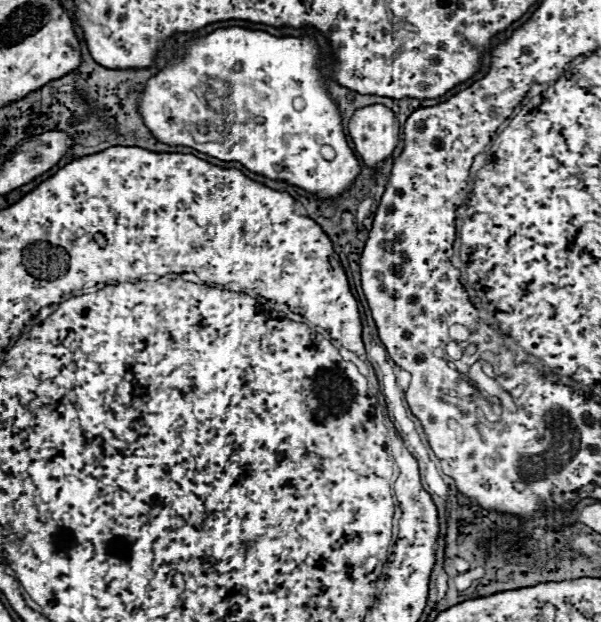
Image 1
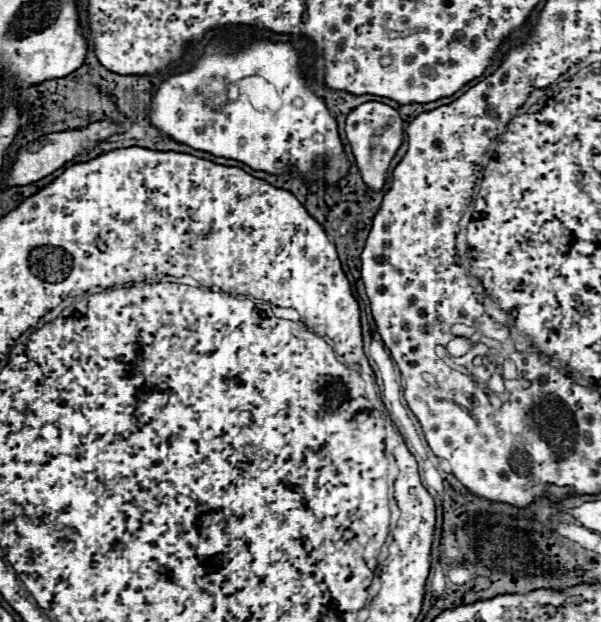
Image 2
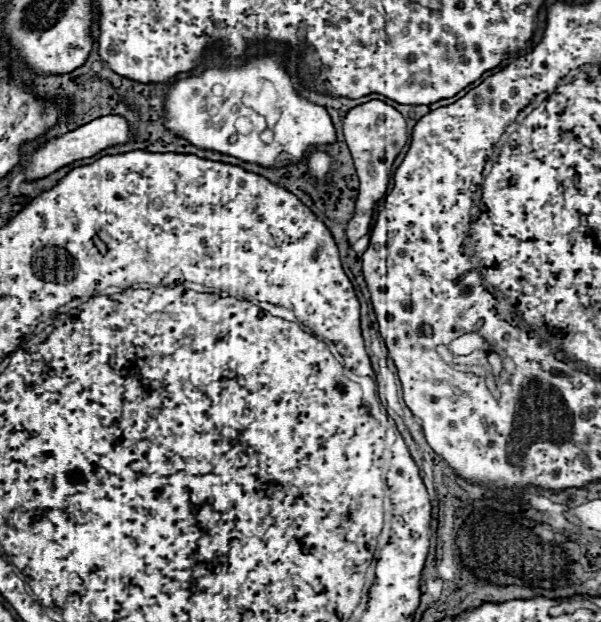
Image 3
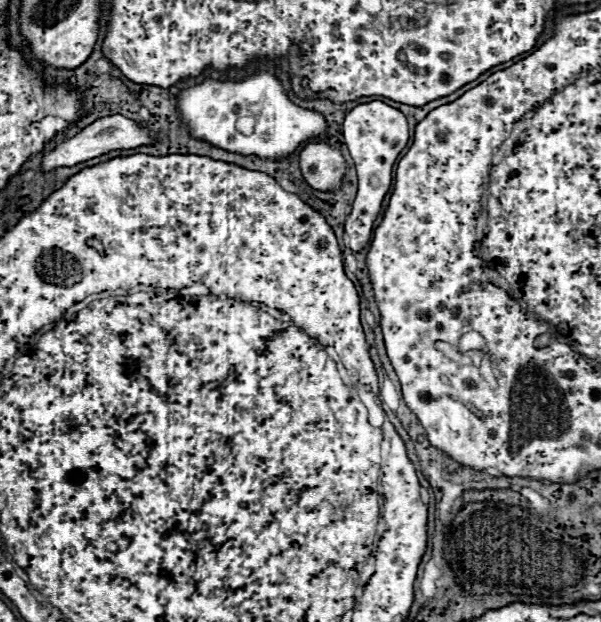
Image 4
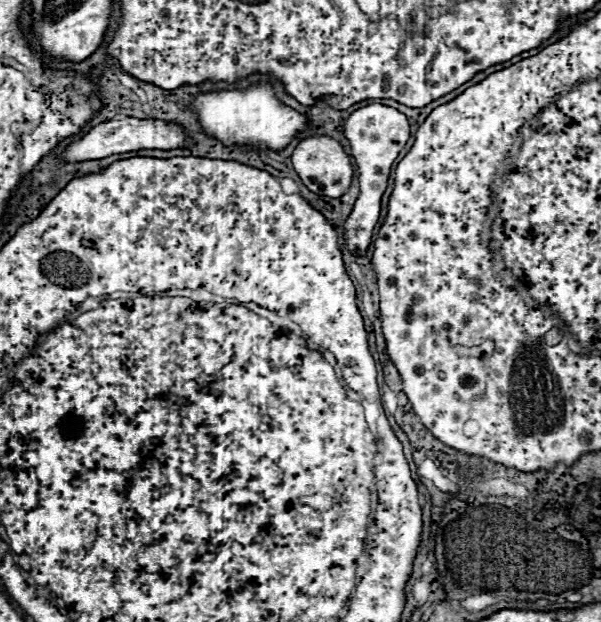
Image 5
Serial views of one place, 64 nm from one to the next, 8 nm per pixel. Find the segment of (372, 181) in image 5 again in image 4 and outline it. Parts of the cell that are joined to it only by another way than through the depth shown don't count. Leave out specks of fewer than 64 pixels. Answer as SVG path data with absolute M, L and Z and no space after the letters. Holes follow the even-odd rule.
M380 100L360 104L354 110L350 110L346 114L342 126L344 126L342 134L348 144L350 156L356 164L358 184L360 184L356 200L354 200L354 208L344 224L344 244L350 246L352 252L360 252L364 246L370 243L374 222L380 212L380 204L384 200L384 194L390 188L392 166L394 166L398 154L404 150L410 134L408 134L406 116Z

